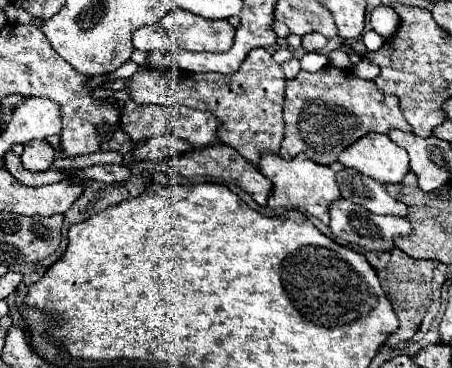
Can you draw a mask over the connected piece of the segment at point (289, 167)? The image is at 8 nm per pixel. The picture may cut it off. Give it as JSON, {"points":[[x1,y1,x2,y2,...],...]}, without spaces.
{"points":[[264,151,260,155,260,161,258,161,258,171,266,179,272,181,272,193,268,197,268,207,270,209,292,207,292,209,298,209,302,213,310,213,310,215,318,217,322,223,330,221,328,205,334,199,340,199,340,191,338,191,338,185,336,185,336,173,330,167,314,163,306,155,296,155,294,159,286,161,278,153]]}

